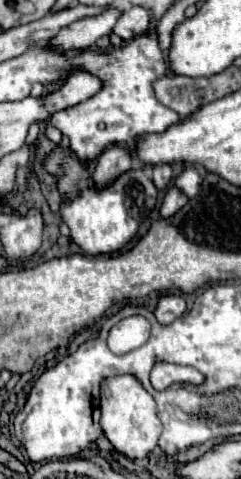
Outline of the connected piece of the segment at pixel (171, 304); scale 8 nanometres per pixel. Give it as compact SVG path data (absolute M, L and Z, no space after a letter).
M164 295L164 297L160 297L154 315L160 325L168 325L174 319L178 319L184 311L186 311L186 303L180 295Z

